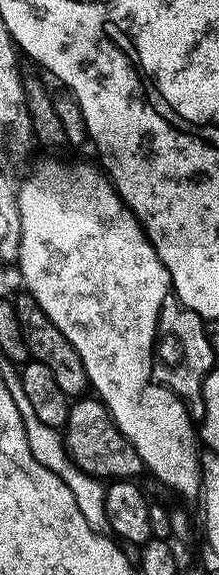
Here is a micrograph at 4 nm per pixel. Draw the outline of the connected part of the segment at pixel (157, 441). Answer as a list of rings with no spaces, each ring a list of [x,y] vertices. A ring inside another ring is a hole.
[[[42,163],[26,180],[21,180],[18,188],[18,212],[20,213],[20,245],[18,246],[18,257],[16,266],[22,274],[22,286],[44,309],[48,321],[64,333],[64,337],[80,353],[80,361],[84,361],[84,369],[90,378],[90,387],[93,394],[101,399],[102,404],[110,410],[110,415],[114,419],[115,425],[124,433],[126,440],[136,449],[136,453],[142,458],[143,468],[147,472],[151,471],[164,486],[170,491],[175,491],[178,495],[183,495],[186,499],[197,500],[202,490],[202,461],[200,458],[200,439],[196,434],[196,423],[190,414],[188,403],[176,392],[170,391],[166,387],[152,385],[151,375],[153,373],[154,346],[158,335],[158,318],[161,313],[161,305],[164,297],[172,294],[170,285],[170,274],[160,261],[156,249],[148,241],[146,230],[140,225],[140,221],[128,208],[125,201],[118,196],[118,191],[110,182],[107,172],[101,166],[90,163]]]

